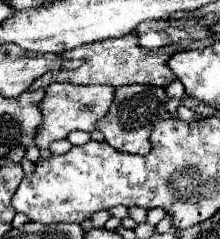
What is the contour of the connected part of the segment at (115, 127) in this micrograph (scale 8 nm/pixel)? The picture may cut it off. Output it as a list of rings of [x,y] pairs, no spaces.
[[[150,85],[116,87],[114,101],[112,101],[108,113],[96,123],[96,129],[104,133],[104,141],[108,145],[112,145],[116,151],[148,155],[150,153],[148,135],[150,135],[150,131],[154,127],[152,123],[168,117],[166,101],[168,101],[168,95],[166,95],[166,91],[162,87],[150,87]]]

